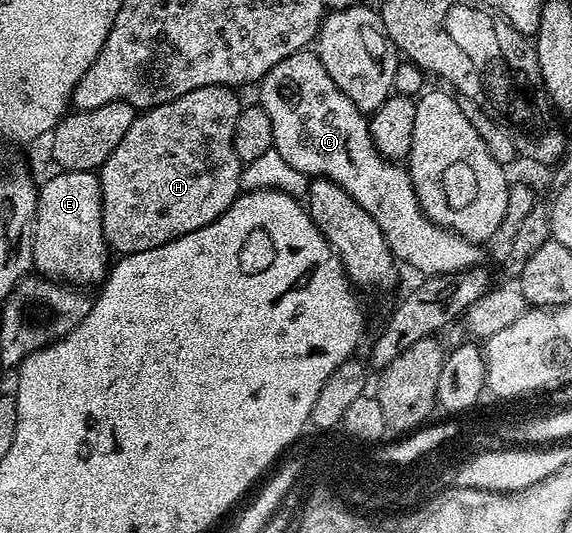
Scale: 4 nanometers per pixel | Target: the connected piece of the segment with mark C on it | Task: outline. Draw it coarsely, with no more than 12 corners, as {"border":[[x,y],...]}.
{"border":[[312,48],[259,82],[273,147],[335,182],[402,266],[464,273],[482,246],[435,225],[404,164]]}

